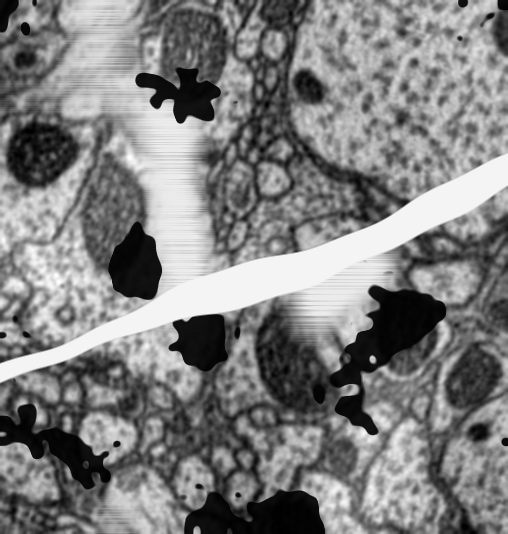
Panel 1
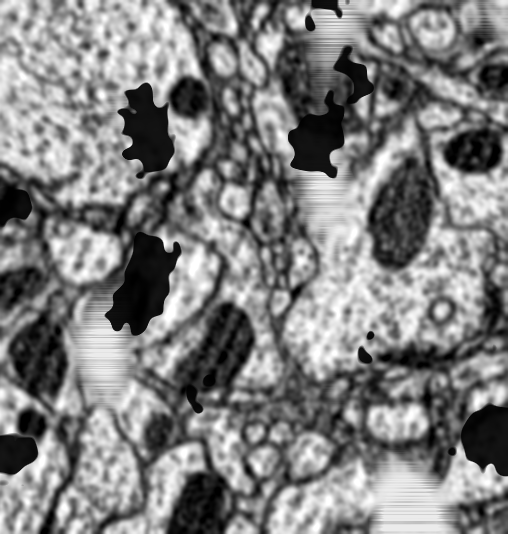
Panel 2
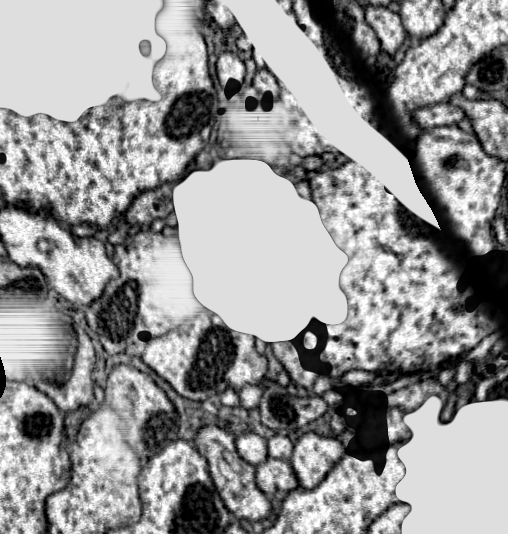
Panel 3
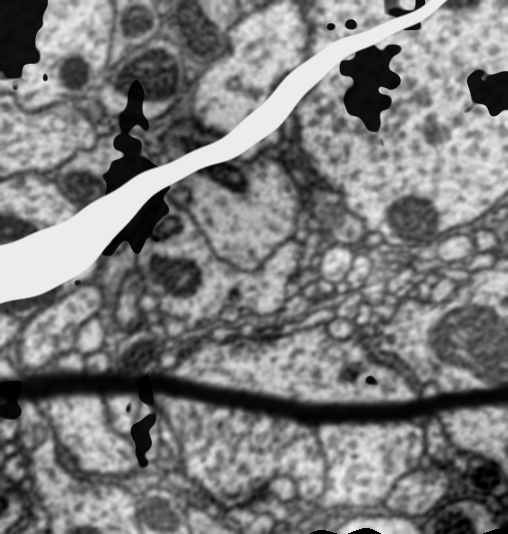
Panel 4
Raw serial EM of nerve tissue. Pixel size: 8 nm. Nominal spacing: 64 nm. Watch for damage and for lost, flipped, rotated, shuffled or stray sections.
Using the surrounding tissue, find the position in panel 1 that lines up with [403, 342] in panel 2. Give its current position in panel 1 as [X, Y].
[105, 351]

